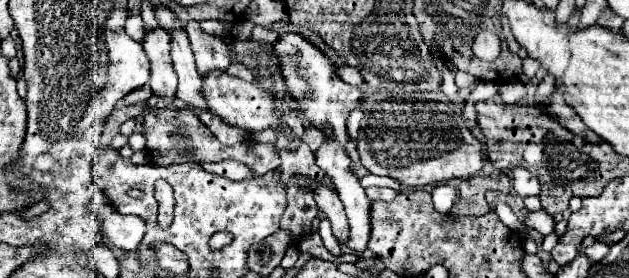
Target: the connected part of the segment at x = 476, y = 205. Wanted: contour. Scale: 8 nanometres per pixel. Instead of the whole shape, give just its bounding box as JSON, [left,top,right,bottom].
[451,174,510,216]

